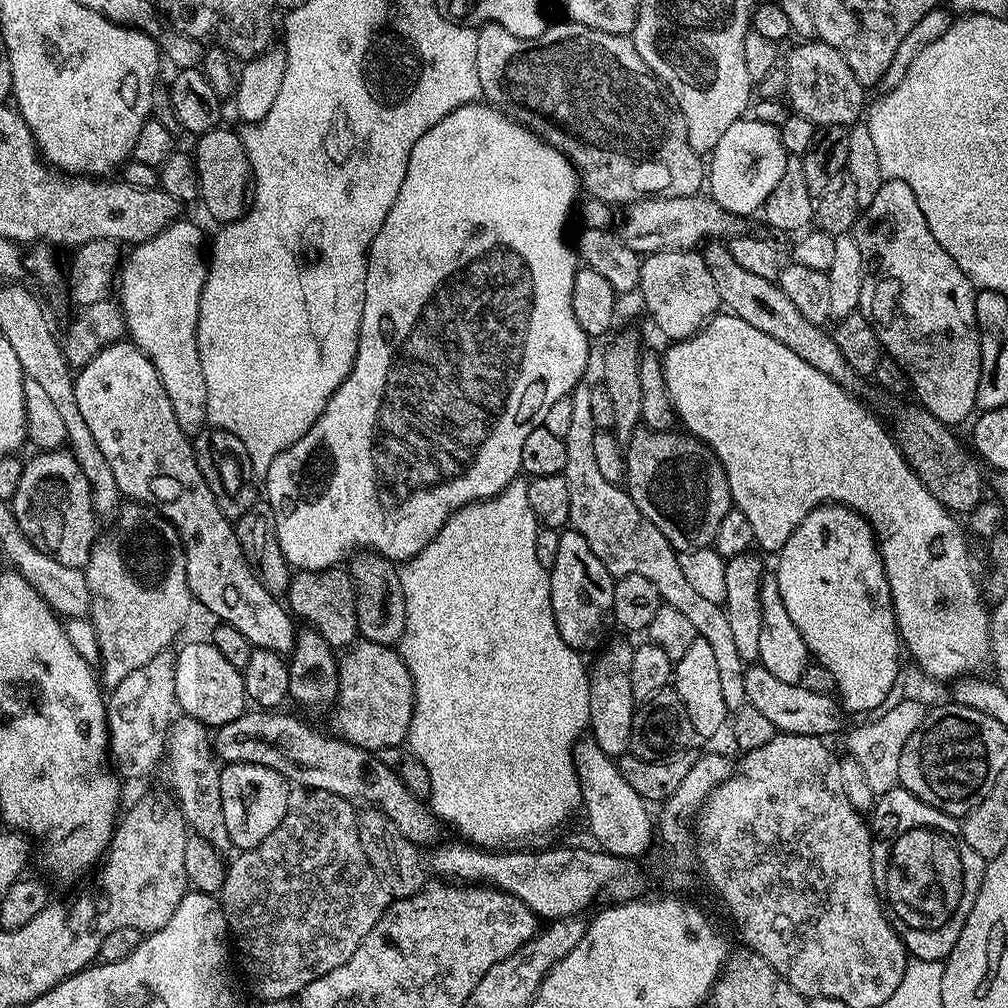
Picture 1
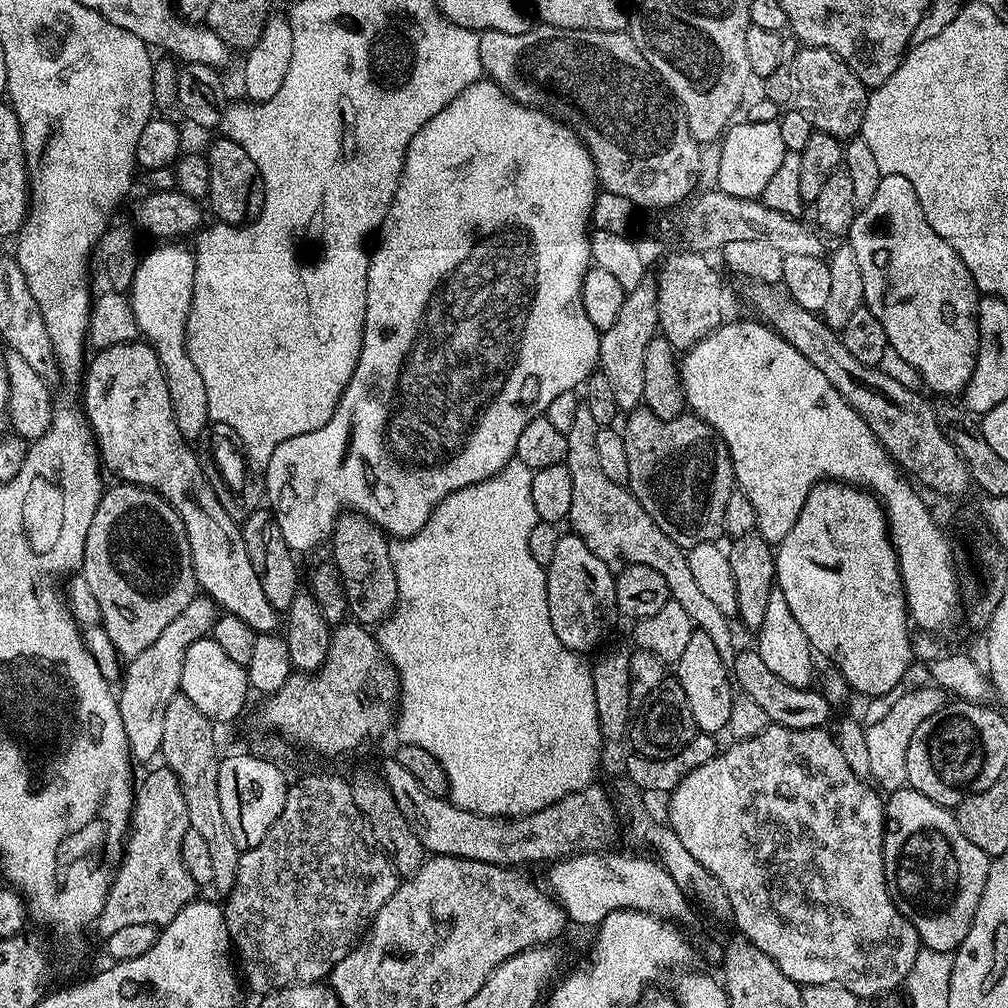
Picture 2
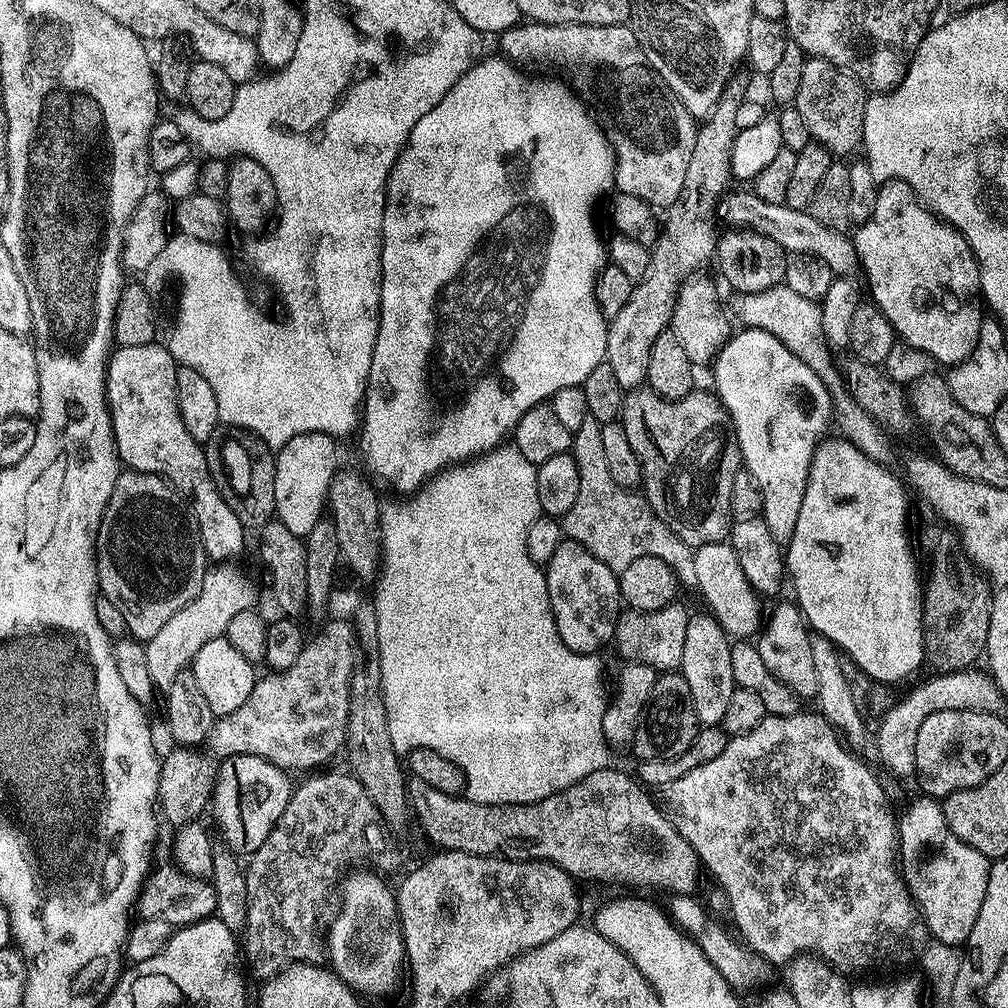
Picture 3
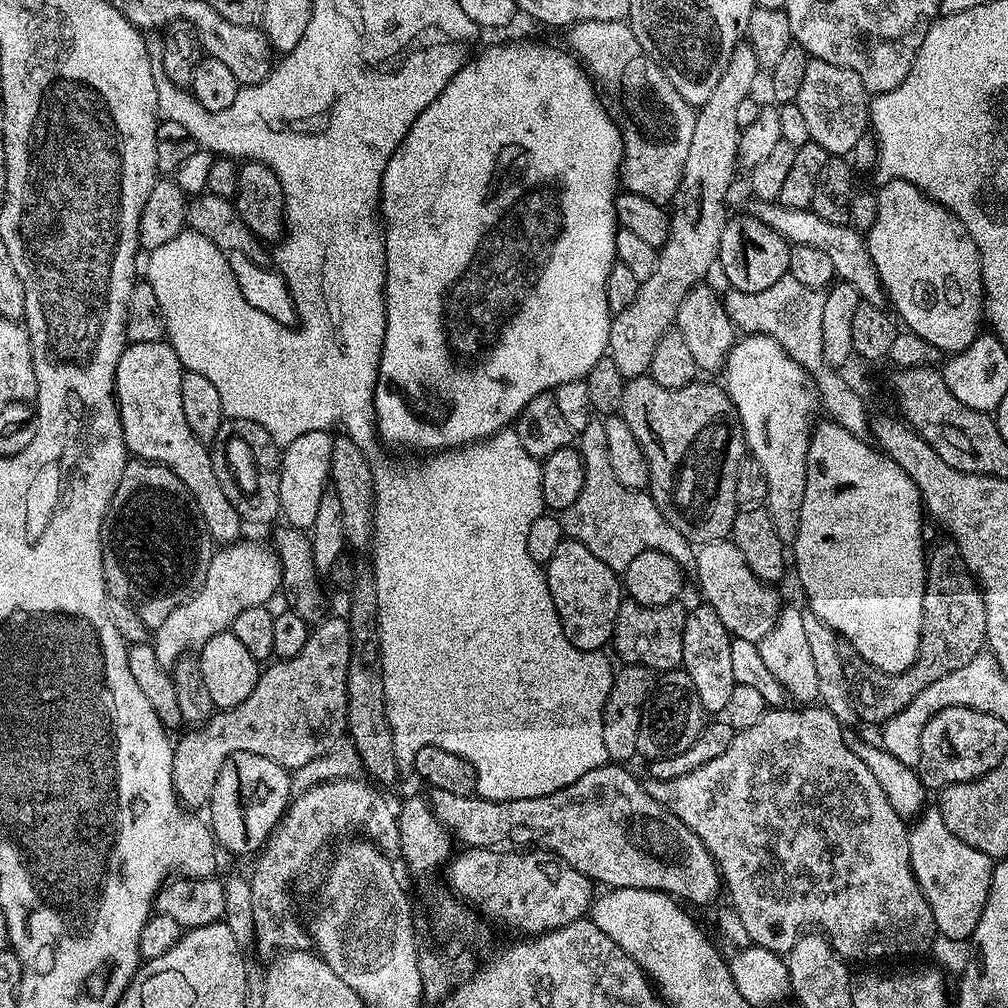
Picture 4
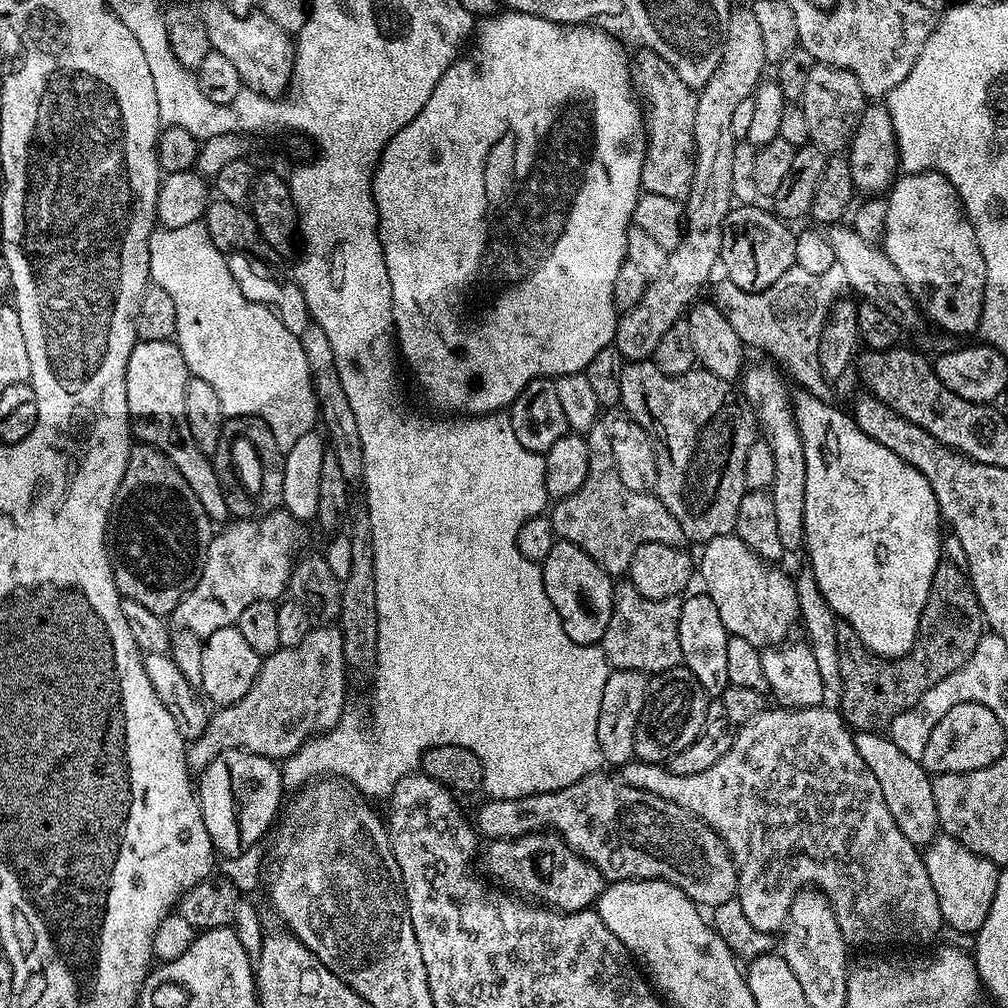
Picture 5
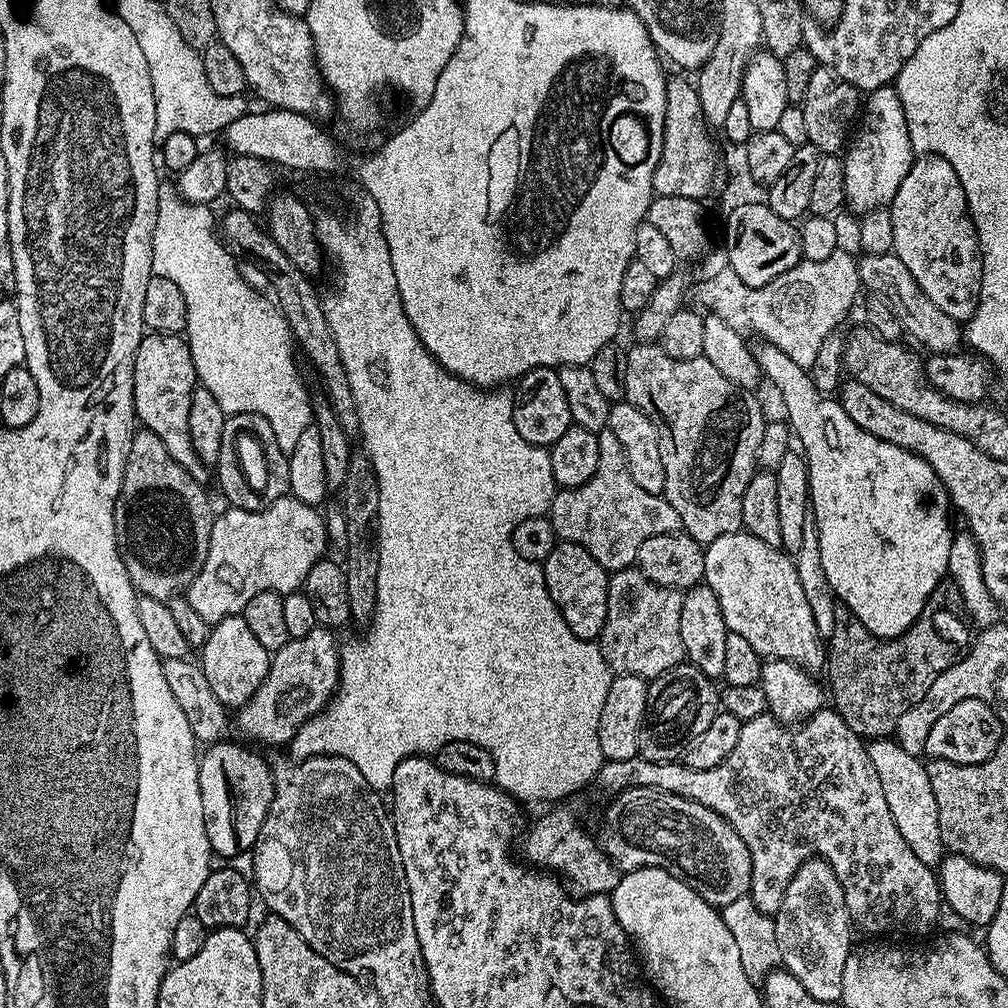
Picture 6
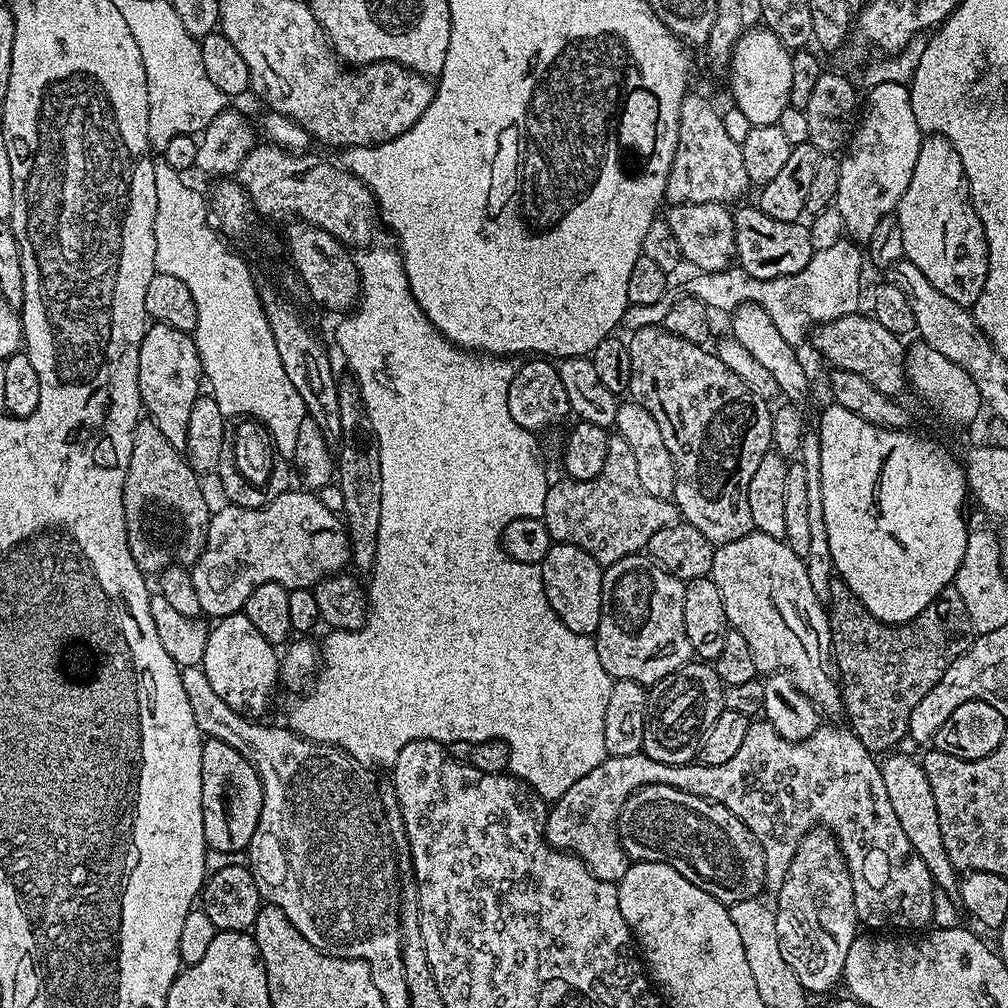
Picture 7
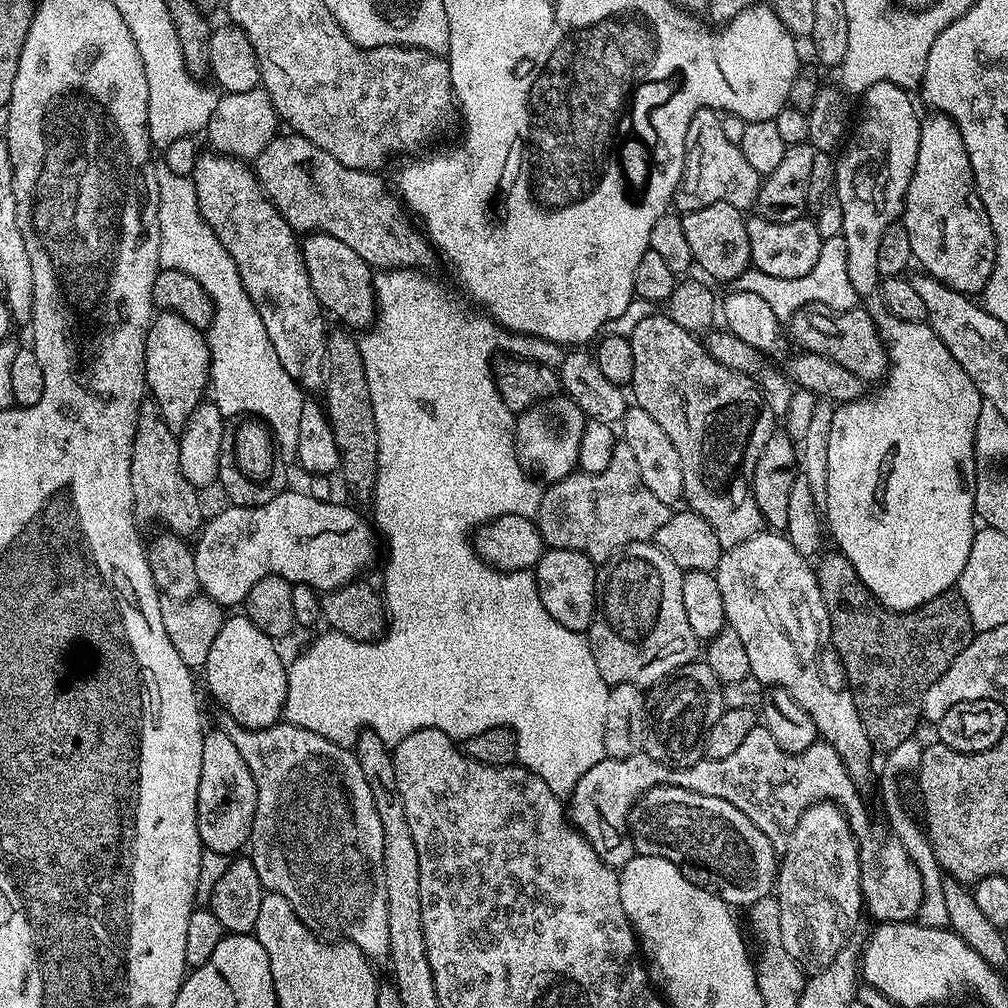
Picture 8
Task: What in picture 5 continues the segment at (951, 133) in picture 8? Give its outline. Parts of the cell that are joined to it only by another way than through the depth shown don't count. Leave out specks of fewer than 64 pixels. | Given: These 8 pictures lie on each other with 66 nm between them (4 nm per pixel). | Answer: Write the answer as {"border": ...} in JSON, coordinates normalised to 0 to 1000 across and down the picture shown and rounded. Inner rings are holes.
{"border":[[[906,171],[894,174],[880,188],[879,197],[879,228],[875,245],[883,260],[887,260],[891,272],[895,272],[895,280],[909,299],[910,306],[944,333],[967,330],[972,323],[976,303],[978,260],[974,256],[966,224],[952,203],[952,193],[934,171]]]}

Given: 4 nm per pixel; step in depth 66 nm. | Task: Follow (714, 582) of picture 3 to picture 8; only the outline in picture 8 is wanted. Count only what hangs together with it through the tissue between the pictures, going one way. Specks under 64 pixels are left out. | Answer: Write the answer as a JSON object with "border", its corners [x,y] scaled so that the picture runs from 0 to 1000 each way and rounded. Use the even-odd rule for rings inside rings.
{"border":[[[755,526],[748,534],[740,534],[740,538],[721,545],[715,551],[708,570],[712,585],[716,585],[721,622],[729,625],[740,640],[745,670],[759,681],[780,685],[780,688],[784,688],[784,692],[788,692],[788,696],[792,696],[792,700],[796,700],[796,704],[808,712],[813,733],[827,740],[846,774],[856,776],[861,770],[861,757],[867,753],[865,737],[859,728],[859,720],[855,720],[855,712],[851,712],[851,704],[847,700],[847,692],[841,684],[829,644],[823,641],[823,613],[815,597],[807,561],[794,552],[788,542],[784,542],[781,531],[770,526]]]}

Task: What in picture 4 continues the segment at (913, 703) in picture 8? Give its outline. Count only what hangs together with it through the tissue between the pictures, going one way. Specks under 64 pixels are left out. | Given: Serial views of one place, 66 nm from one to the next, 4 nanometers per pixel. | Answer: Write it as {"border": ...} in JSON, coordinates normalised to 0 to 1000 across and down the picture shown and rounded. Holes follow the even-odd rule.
{"border":[[[940,534],[938,540],[933,540],[929,545],[922,547],[919,552],[923,563],[920,564],[917,573],[917,604],[915,605],[915,625],[913,626],[913,640],[909,655],[902,663],[891,669],[879,669],[870,663],[853,661],[853,664],[844,668],[845,695],[848,698],[849,709],[854,715],[861,718],[876,720],[883,712],[899,701],[904,694],[919,681],[931,679],[938,669],[946,669],[958,657],[966,657],[970,648],[977,646],[980,630],[978,629],[978,601],[976,600],[976,588],[968,577],[968,572],[960,566],[958,558],[952,549],[952,543],[948,537]]]}

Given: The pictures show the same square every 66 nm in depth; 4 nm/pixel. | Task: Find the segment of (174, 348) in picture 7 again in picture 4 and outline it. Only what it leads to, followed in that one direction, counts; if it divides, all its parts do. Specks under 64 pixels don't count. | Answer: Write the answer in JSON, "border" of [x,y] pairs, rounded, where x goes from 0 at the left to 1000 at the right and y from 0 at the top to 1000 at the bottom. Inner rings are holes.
{"border":[[[166,336],[137,339],[124,344],[115,364],[115,401],[119,405],[123,440],[134,455],[160,460],[177,470],[181,482],[185,482],[196,502],[207,533],[224,541],[239,535],[240,517],[236,506],[228,502],[220,482],[216,482],[206,449],[207,441],[197,437],[188,427],[188,419],[185,419],[185,411],[181,408],[181,375],[184,368]]]}

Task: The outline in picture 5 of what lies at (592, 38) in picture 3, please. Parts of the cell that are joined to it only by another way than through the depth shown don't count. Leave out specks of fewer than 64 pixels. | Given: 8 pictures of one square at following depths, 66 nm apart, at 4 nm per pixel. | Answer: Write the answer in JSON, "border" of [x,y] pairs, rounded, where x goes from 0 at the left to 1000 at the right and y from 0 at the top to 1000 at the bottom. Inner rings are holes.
{"border":[[[642,50],[629,56],[629,83],[641,104],[641,146],[635,178],[638,189],[678,195],[687,185],[687,130],[691,92],[657,57]]]}

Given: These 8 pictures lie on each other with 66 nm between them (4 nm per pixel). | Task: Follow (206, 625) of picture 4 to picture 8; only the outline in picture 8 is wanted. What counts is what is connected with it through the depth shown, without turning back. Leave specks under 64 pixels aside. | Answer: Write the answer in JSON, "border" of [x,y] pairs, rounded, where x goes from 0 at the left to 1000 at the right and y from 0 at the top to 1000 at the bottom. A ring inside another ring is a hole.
{"border":[[[283,486],[255,504],[235,504],[222,502],[222,505],[203,519],[196,529],[192,540],[192,561],[198,578],[197,586],[219,601],[226,599],[241,600],[244,589],[252,577],[260,577],[265,571],[279,571],[291,579],[303,579],[320,589],[330,587],[340,579],[350,578],[360,563],[369,560],[373,552],[375,528],[349,504],[333,500],[329,496],[315,497],[305,487],[289,488]]]}

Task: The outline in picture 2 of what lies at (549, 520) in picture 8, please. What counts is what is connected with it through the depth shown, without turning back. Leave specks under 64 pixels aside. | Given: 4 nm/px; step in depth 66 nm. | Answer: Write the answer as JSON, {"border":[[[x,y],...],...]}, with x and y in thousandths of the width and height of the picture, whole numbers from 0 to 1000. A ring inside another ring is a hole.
{"border":[[[576,399],[569,420],[562,431],[563,435],[562,459],[565,466],[565,479],[569,482],[569,498],[565,498],[565,510],[563,514],[563,519],[567,520],[566,527],[575,532],[577,538],[581,538],[581,542],[585,542],[585,546],[589,546],[589,550],[593,550],[593,554],[597,554],[597,558],[601,558],[603,563],[614,565],[625,560],[636,560],[653,565],[653,569],[661,573],[664,592],[671,595],[673,601],[681,605],[681,609],[685,609],[688,620],[693,626],[704,629],[715,653],[719,657],[725,657],[732,643],[731,640],[726,640],[726,623],[722,620],[725,619],[723,612],[718,611],[716,605],[712,605],[712,601],[708,601],[708,597],[704,597],[704,593],[700,593],[700,589],[693,583],[692,576],[688,574],[688,568],[685,565],[682,547],[672,542],[661,530],[657,530],[657,522],[653,522],[653,518],[649,518],[649,514],[645,514],[645,510],[637,506],[635,499],[627,493],[626,487],[620,481],[610,480],[605,478],[605,474],[601,474],[596,460],[593,459],[592,436],[595,424],[596,422],[591,421],[588,413],[585,412],[585,403]]]}

